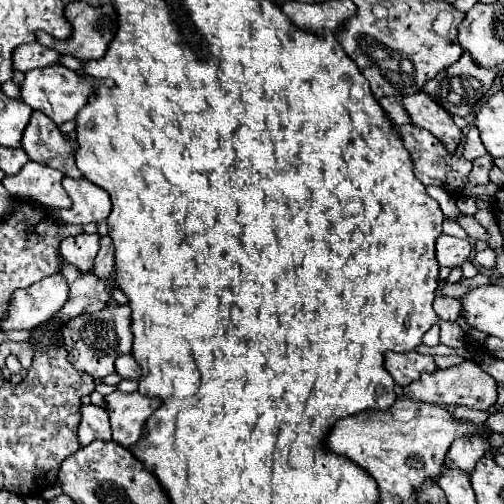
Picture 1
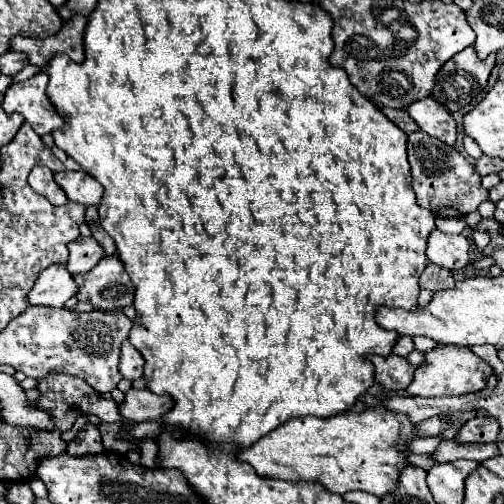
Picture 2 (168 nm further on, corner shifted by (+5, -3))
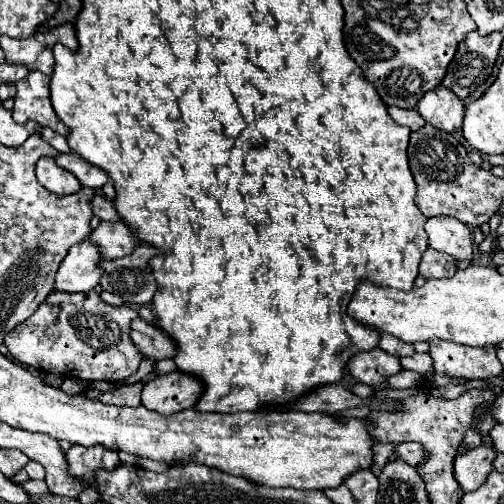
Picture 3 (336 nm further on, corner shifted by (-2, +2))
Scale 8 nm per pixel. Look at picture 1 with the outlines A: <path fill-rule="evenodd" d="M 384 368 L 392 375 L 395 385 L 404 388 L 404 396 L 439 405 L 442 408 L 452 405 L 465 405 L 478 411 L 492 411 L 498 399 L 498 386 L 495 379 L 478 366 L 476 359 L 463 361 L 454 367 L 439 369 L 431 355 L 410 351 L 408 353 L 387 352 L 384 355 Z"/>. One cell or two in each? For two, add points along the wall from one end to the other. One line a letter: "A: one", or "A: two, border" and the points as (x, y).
A: two, border (438, 369), (424, 372), (417, 379), (403, 387)

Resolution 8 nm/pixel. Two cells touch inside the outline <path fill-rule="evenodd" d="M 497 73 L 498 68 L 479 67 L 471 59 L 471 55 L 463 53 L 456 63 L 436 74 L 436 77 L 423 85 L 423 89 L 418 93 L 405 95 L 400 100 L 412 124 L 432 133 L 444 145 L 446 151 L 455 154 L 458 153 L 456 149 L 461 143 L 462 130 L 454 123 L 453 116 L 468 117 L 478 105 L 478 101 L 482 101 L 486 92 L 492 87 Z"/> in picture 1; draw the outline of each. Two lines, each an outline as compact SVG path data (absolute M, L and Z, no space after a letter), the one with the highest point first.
M463 53L456 63L445 67L442 72L436 74L436 77L423 85L422 91L428 94L436 104L441 105L450 115L465 118L474 111L478 101L484 99L484 95L492 87L494 79L497 77L497 73L498 68L485 69L479 67L471 59L471 55Z
M422 90L400 100L412 124L432 133L449 153L458 153L456 149L461 143L462 130L454 123L453 115Z

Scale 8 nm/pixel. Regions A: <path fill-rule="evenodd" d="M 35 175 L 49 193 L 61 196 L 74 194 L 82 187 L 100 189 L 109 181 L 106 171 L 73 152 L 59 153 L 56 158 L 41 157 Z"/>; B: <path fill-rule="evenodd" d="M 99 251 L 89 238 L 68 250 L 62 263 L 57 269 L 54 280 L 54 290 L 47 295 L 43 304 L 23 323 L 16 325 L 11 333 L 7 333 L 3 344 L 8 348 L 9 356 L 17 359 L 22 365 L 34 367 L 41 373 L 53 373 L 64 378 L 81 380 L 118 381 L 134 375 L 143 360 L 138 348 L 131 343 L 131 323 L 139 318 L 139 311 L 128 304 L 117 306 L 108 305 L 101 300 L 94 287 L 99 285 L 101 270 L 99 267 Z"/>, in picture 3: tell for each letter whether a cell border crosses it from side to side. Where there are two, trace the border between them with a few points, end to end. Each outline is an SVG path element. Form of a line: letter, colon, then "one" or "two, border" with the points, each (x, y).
A: two, border (55, 158), (55, 162), (67, 170), (82, 186)
B: two, border (54, 290), (65, 292), (92, 290)

